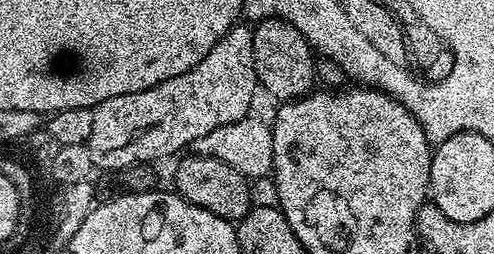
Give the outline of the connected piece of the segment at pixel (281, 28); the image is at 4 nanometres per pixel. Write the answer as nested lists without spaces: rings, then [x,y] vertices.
[[[265,18],[252,29],[252,66],[256,83],[276,101],[293,101],[304,97],[314,85],[315,59],[309,42],[293,25],[278,18]]]

